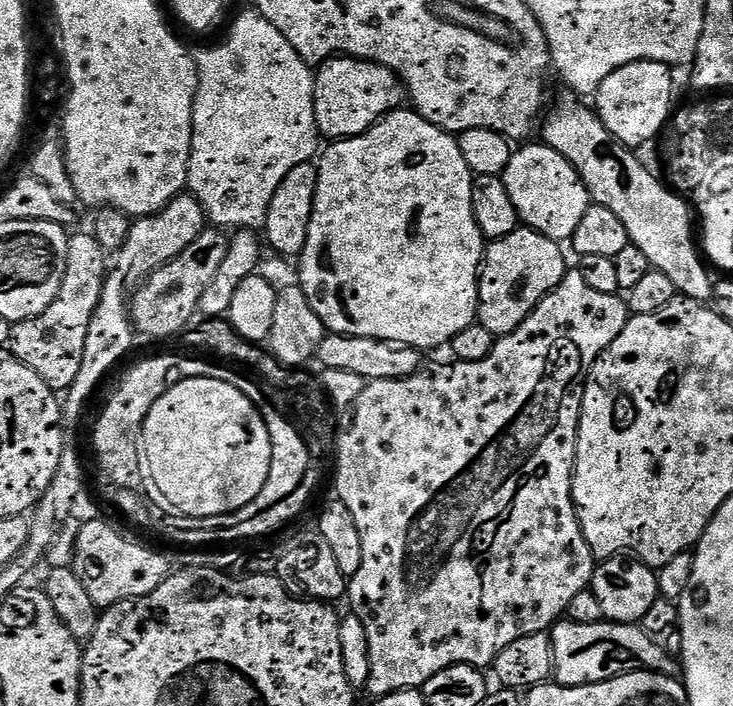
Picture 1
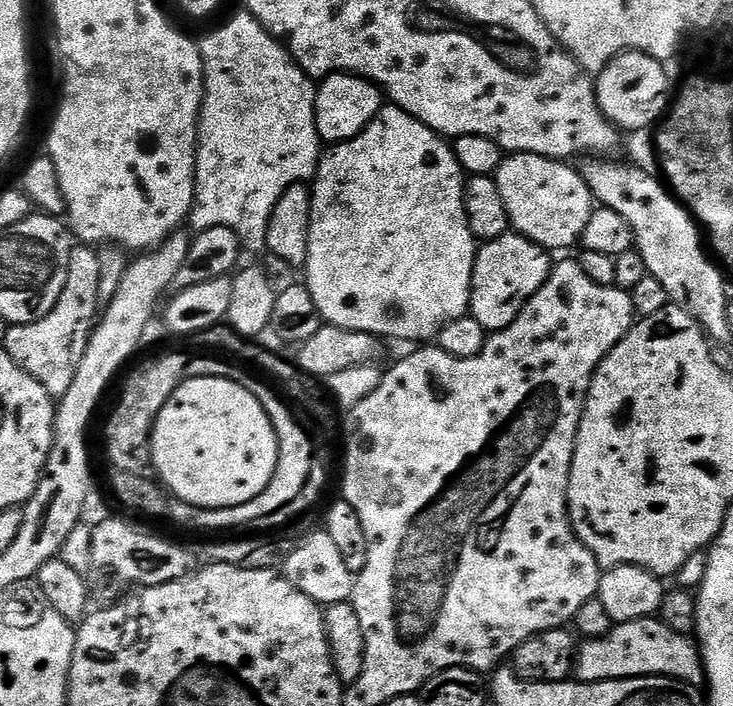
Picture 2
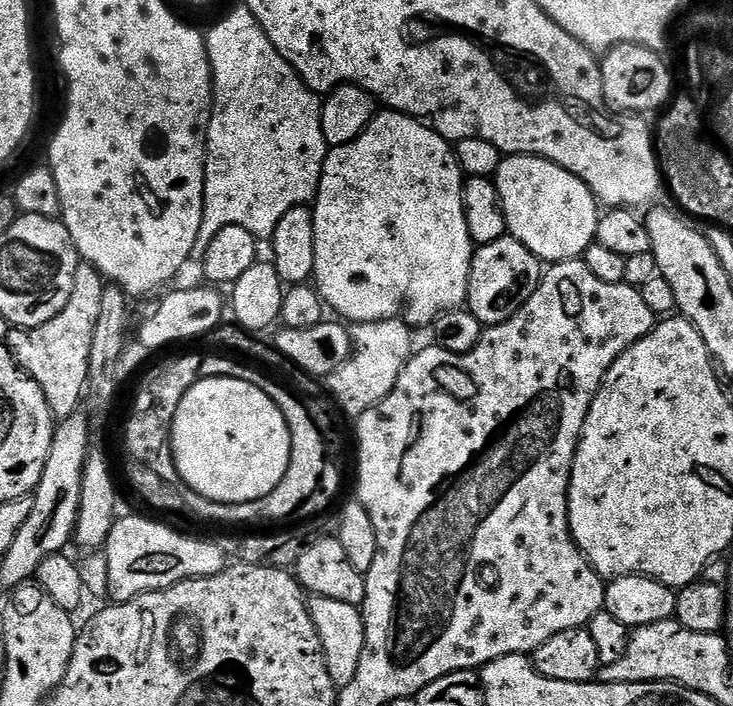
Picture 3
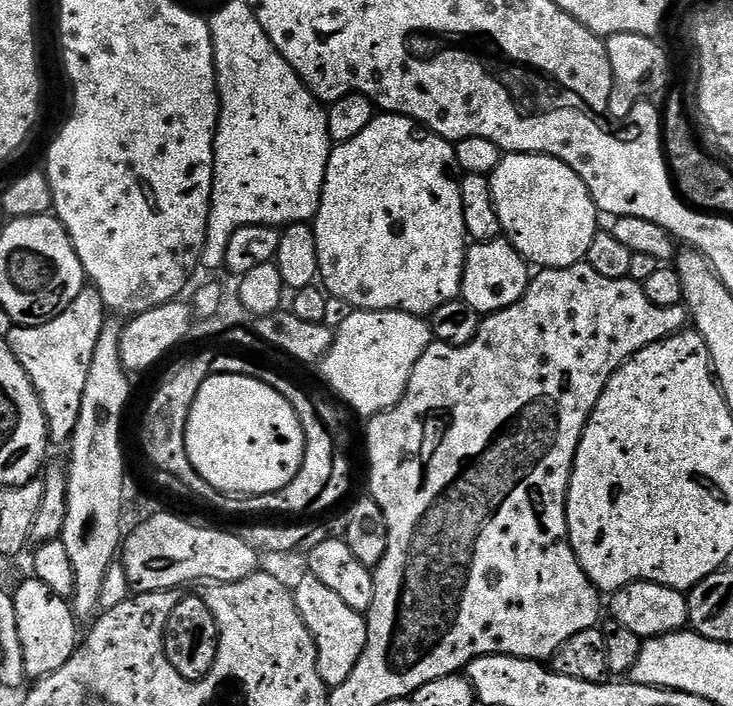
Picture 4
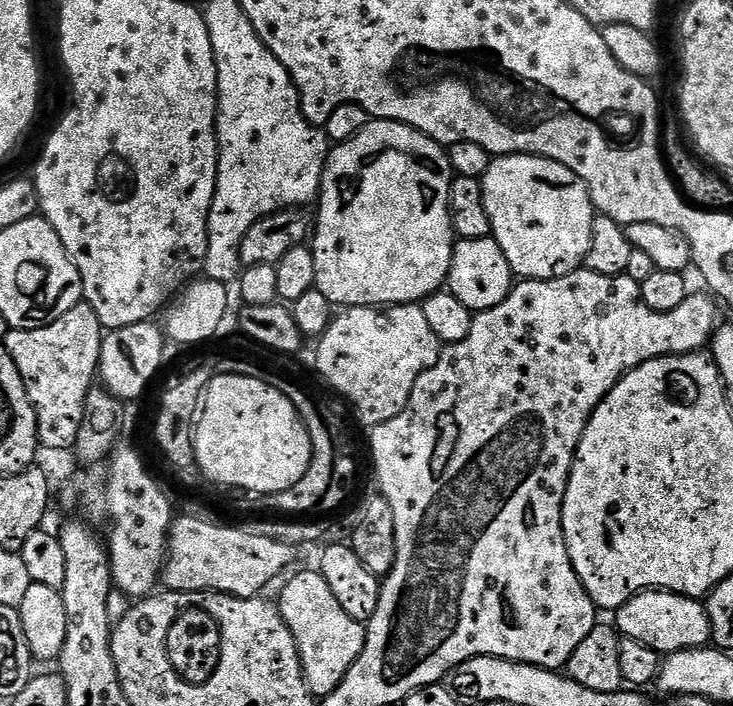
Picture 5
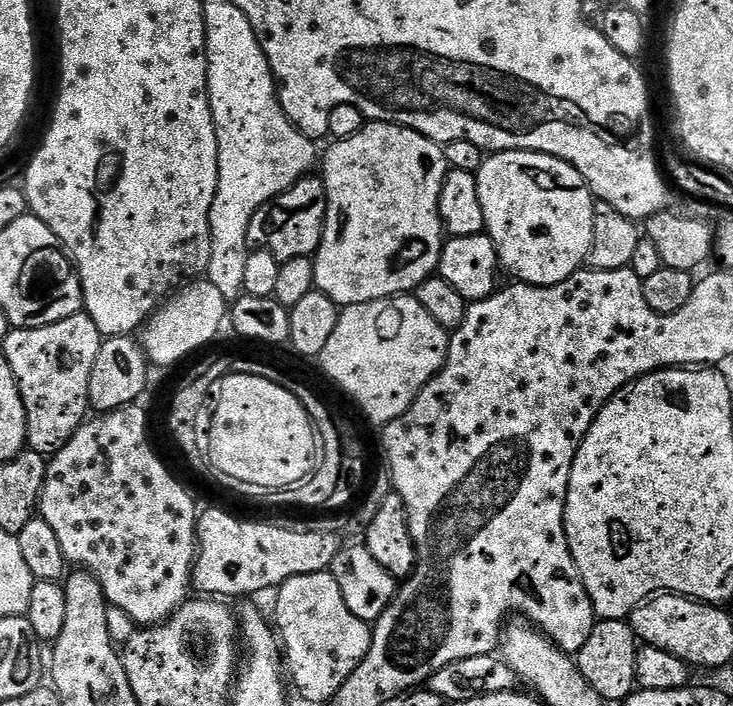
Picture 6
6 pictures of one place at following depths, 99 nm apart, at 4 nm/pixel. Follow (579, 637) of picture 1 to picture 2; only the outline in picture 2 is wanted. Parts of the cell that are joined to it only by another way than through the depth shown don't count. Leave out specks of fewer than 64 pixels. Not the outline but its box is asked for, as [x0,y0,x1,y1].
[574,618,705,686]

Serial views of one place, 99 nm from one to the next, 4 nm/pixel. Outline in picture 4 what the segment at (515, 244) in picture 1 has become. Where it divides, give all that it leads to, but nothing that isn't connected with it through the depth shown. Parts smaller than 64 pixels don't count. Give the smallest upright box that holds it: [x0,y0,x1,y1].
[460,240,530,314]

